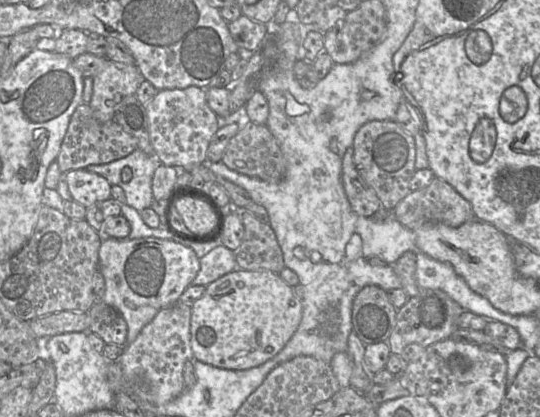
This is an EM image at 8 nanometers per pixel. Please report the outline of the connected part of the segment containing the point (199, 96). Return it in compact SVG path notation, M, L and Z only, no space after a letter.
M164 89L146 104L149 137L155 157L160 164L189 171L207 162L207 150L212 137L221 125L221 120L207 103L206 89Z

